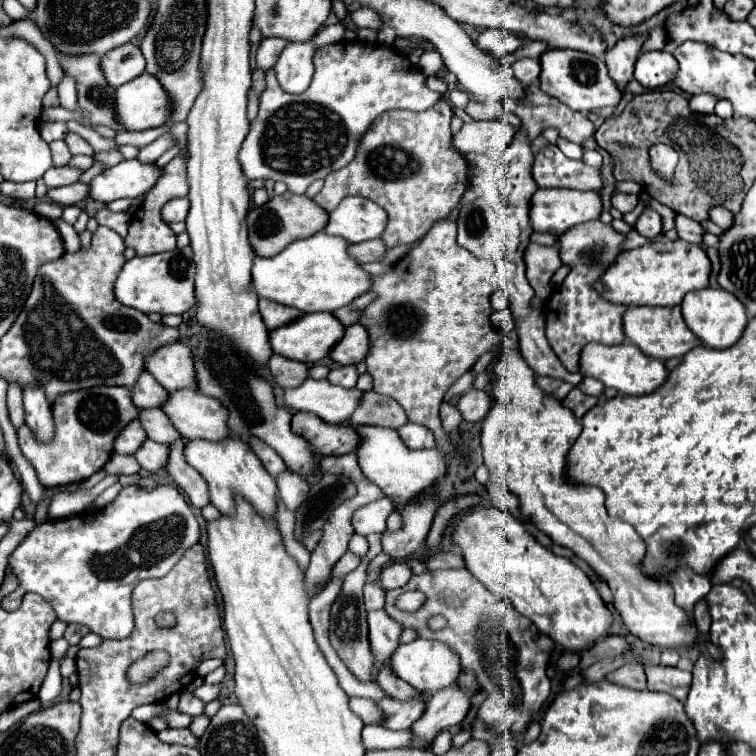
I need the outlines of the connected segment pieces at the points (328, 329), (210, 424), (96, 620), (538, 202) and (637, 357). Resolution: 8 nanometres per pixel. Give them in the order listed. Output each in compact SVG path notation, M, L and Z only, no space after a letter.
M307 313L299 319L295 319L293 323L271 331L269 341L271 341L275 355L283 355L285 359L293 359L293 361L311 365L311 363L321 361L325 355L329 355L329 351L335 347L335 343L339 343L343 333L345 333L345 327L331 313Z
M199 391L171 393L163 411L169 415L183 439L207 439L219 441L233 437L227 427L227 407L215 397L207 397Z
M129 485L123 487L117 499L101 511L77 515L65 521L39 523L9 557L9 565L19 579L19 587L5 597L1 605L6 611L14 611L20 606L24 594L31 591L43 595L43 599L53 605L57 619L65 623L83 623L103 639L125 639L133 631L131 591L135 583L167 575L171 567L181 559L185 549L189 549L197 541L197 519L185 495L175 485L159 485L153 491Z
M537 189L531 197L529 225L533 231L545 231L551 235L561 235L573 225L597 219L601 213L601 197L595 191L575 191L575 189Z
M589 343L587 347L583 347L583 355L579 357L579 367L583 367L583 371L579 371L583 377L599 379L605 387L613 387L623 395L647 395L655 391L669 375L663 361L645 357L631 343L621 343L615 347L603 347L601 343Z

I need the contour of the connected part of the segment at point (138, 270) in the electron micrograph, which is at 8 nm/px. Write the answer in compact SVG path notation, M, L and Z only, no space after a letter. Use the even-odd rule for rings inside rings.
M191 247L147 257L133 257L123 265L119 279L115 281L115 297L119 299L119 303L133 307L145 315L149 313L181 315L195 305L193 275L195 275L195 263Z

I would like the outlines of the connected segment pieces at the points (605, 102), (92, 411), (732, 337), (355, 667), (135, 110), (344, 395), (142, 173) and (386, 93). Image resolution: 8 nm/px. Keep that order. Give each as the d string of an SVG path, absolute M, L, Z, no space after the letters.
M549 49L541 55L539 61L541 61L539 89L551 97L557 97L573 111L589 113L591 109L599 109L599 107L615 107L623 97L623 93L607 75L607 67L599 57L573 49Z
M93 387L65 393L53 403L55 439L49 445L37 443L33 433L23 425L17 429L19 449L33 465L43 487L81 483L103 469L103 465L113 455L113 443L119 431L123 431L123 427L127 427L127 423L135 421L137 417L139 409L135 403L131 403L131 389L127 387Z
M705 287L703 291L691 291L691 295L683 297L681 303L681 311L683 311L683 319L687 323L687 327L707 345L713 349L727 349L731 347L743 333L745 325L747 325L747 313L743 303L731 295L725 289L713 289L713 287Z
M371 534L366 537L369 543L369 551L363 559L361 565L351 571L345 577L343 583L343 591L337 597L337 601L333 603L331 609L331 629L329 629L329 639L333 649L337 651L339 659L347 665L347 669L363 683L371 683L373 681L373 671L375 671L375 657L371 651L371 643L369 643L369 627L367 627L367 611L363 605L363 585L366 582L367 565L381 551L381 536L382 534Z
M139 75L115 89L115 115L125 131L143 131L167 123L169 97L153 75Z
M309 377L299 387L285 389L285 403L295 411L315 413L327 423L343 423L351 419L363 395L365 393L357 387L343 389L337 385L329 385L327 379L315 381Z
M137 159L121 161L119 165L105 169L89 183L89 197L105 205L123 197L133 199L145 195L155 185L159 175L161 169L155 165L145 165Z
M339 41L325 45L313 55L315 75L309 89L301 95L285 93L275 77L275 69L267 71L267 89L259 99L259 115L251 125L249 135L245 137L239 163L243 175L247 179L273 179L283 181L291 193L305 193L305 189L315 181L327 177L331 171L345 167L353 157L355 149L373 123L377 115L389 109L409 109L409 111L425 111L435 105L441 95L431 91L425 85L425 75L411 65L411 61L397 53L393 47L381 43L365 43L365 41Z

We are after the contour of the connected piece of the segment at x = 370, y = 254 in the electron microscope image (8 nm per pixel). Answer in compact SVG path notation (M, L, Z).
M373 239L373 241L363 241L359 245L349 245L347 251L355 261L367 263L367 261L379 261L385 255L387 247L383 245L381 239Z

